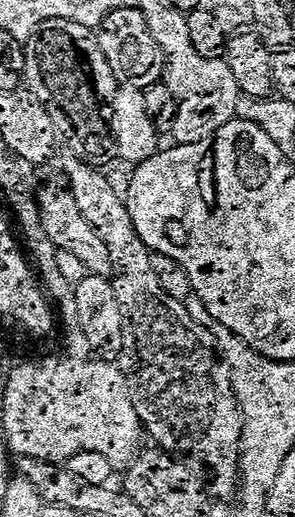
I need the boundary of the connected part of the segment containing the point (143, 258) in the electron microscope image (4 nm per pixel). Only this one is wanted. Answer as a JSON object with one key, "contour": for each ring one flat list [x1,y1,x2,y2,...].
{"contour":[[68,157,64,163,66,186,78,210,110,252,112,288,118,297,118,309,122,309,124,347,118,362,124,370,123,382,143,430,147,434,149,431,156,442,153,444,183,457,193,471,202,473,209,496,217,500,231,495,233,498,240,486,244,415,232,388,232,372,218,354,210,329,194,322,181,300,160,289,152,264,153,252,138,237,127,202,116,196,104,173,75,157]]}

